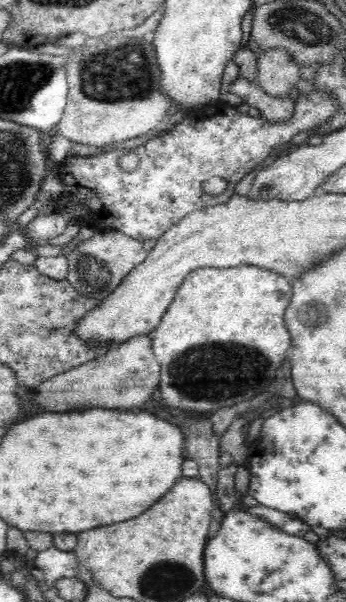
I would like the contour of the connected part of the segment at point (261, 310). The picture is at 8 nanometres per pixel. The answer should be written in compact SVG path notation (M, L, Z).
M256 265L203 267L191 271L163 315L161 324L151 333L153 355L161 365L157 394L179 410L214 413L224 407L244 407L257 396L257 391L261 394L273 385L275 371L291 349L291 335L283 321L289 301L290 281Z

